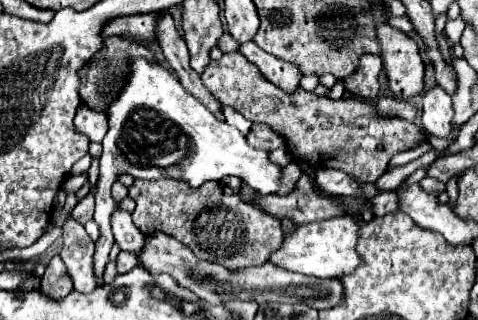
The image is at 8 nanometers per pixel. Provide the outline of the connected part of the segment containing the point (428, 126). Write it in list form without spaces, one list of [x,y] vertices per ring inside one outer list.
[[[436,85],[424,93],[422,103],[422,125],[428,131],[428,135],[446,137],[450,133],[450,121],[454,115],[452,97]]]

